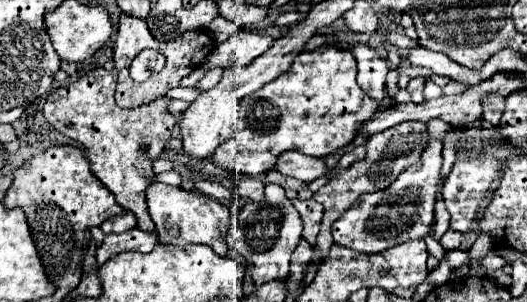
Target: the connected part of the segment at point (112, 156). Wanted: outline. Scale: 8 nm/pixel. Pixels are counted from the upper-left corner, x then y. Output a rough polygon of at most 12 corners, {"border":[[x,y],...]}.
{"border":[[115,69],[51,91],[43,115],[81,143],[93,175],[155,225],[149,157],[177,119],[167,97],[117,107]]}

